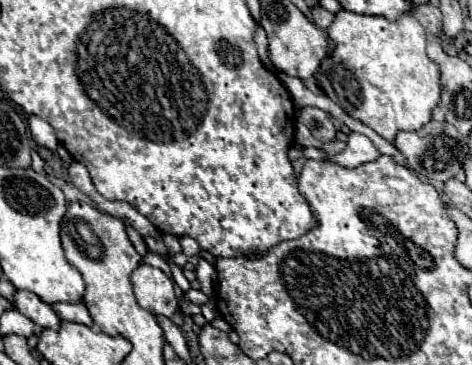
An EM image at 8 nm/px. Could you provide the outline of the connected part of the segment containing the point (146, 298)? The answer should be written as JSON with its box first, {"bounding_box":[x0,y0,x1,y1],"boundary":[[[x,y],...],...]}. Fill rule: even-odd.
{"bounding_box":[131,263,177,317],"boundary":[[[141,263],[133,271],[131,281],[137,303],[143,309],[151,311],[153,315],[173,317],[173,313],[177,311],[177,297],[173,291],[173,281],[161,269]]]}

